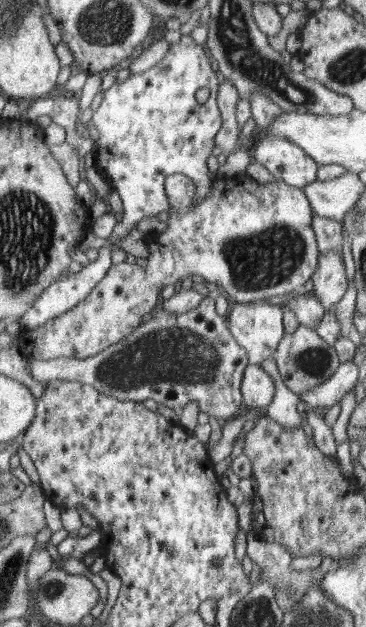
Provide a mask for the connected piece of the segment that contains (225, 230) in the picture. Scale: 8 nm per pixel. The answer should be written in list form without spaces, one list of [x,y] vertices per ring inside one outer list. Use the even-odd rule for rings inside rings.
[[[216,146],[212,153],[212,171],[216,172],[216,180],[211,183],[211,191],[202,198],[197,195],[197,185],[189,176],[183,174],[170,175],[164,188],[170,199],[171,212],[169,227],[154,234],[152,240],[160,244],[158,248],[150,248],[146,268],[126,261],[111,264],[101,282],[87,294],[83,301],[78,302],[72,309],[56,316],[35,329],[22,329],[18,334],[20,350],[28,359],[54,360],[62,357],[85,360],[107,350],[141,326],[142,317],[156,306],[160,288],[164,284],[176,285],[190,275],[198,275],[208,283],[216,283],[230,302],[251,303],[262,301],[269,296],[280,296],[298,289],[310,276],[315,275],[319,264],[318,240],[312,219],[314,210],[310,206],[307,194],[301,188],[293,187],[286,181],[275,178],[272,183],[258,183],[251,179],[246,172],[234,174],[234,177],[224,177],[218,174],[220,164],[218,156],[224,158],[225,151]]]

